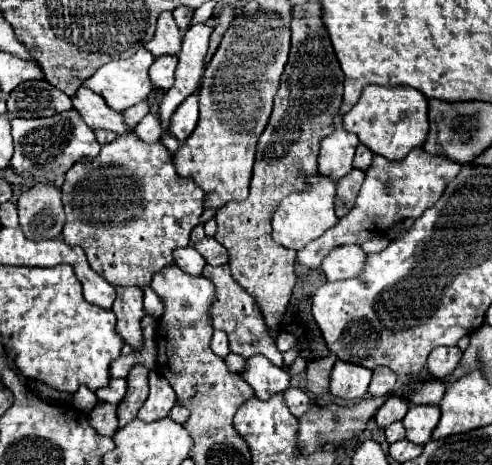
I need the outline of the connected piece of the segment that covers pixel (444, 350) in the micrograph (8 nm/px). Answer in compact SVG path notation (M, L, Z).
M438 347L428 357L428 369L434 377L446 377L454 371L462 357L462 351L458 347Z

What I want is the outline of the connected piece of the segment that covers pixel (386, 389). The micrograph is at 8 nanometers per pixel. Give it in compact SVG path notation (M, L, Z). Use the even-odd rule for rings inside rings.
M376 367L368 393L370 395L388 395L396 387L398 387L398 375L394 375L394 371L390 371L388 367Z

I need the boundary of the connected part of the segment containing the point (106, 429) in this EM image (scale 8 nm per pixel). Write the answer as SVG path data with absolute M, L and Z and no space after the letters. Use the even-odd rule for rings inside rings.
M98 403L90 413L90 425L106 437L112 437L118 429L118 407L110 403Z

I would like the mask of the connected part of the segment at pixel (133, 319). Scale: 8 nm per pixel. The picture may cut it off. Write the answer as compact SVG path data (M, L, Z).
M118 287L118 297L114 301L112 311L116 313L118 325L116 331L132 349L142 349L144 337L140 329L140 321L144 317L142 307L142 289L138 287Z

